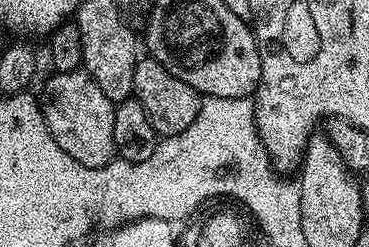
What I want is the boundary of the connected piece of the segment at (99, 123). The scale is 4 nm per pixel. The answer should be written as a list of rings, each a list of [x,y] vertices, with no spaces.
[[[79,68],[72,72],[54,72],[42,86],[40,105],[42,115],[48,124],[48,132],[80,164],[88,168],[106,166],[115,157],[114,137],[112,136],[112,120],[114,119],[115,103],[100,92],[100,84],[92,80],[85,69]]]

